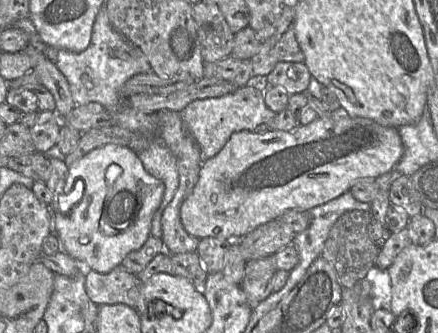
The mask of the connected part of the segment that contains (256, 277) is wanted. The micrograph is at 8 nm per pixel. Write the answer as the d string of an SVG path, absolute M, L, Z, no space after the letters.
M272 256L246 262L241 286L252 309L273 292L272 279L276 271Z

